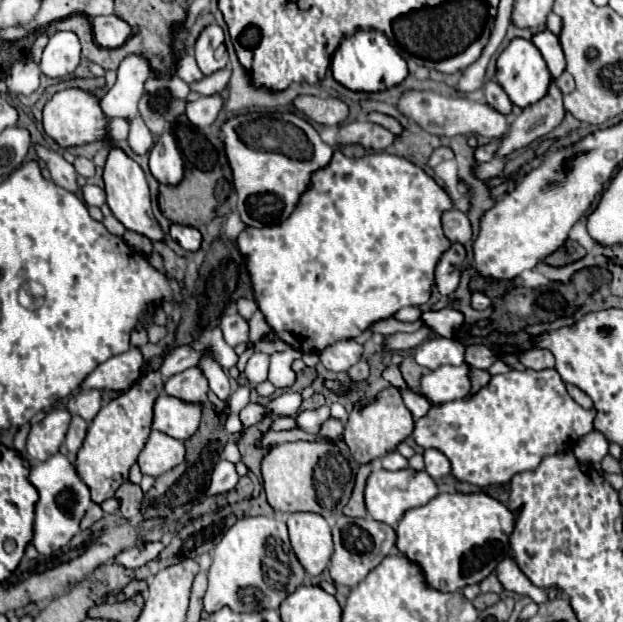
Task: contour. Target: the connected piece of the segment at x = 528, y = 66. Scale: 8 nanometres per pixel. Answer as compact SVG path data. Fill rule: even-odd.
M514 38L498 56L496 82L506 90L510 100L520 108L526 108L526 106L538 102L540 98L544 98L544 94L548 92L550 80L552 80L552 76L548 72L548 66L546 66L540 50L530 40Z

